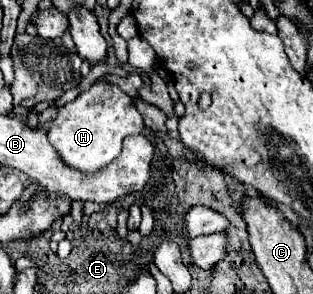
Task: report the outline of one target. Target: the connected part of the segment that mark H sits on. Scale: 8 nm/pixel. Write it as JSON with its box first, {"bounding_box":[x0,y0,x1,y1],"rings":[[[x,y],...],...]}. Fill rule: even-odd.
{"bounding_box":[47,78,145,174],"rings":[[[99,78],[77,100],[59,108],[59,116],[47,126],[47,136],[65,164],[93,174],[121,154],[121,142],[125,136],[141,134],[143,128],[145,122],[135,106],[135,98],[123,92],[117,84]]]}

